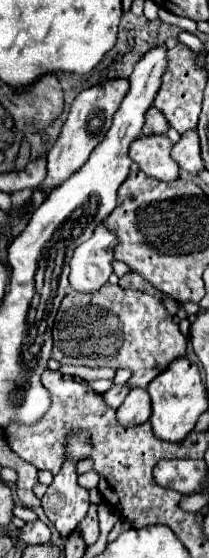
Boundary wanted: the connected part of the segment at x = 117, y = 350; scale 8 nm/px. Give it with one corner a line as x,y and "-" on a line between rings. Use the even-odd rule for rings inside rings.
106,284
106,288
100,288
100,292
90,296
68,290
54,322
52,358
70,366
128,368
132,372
128,386
146,388
172,358
184,356
186,344
188,338
180,332
158,296
140,290
124,290
118,284

